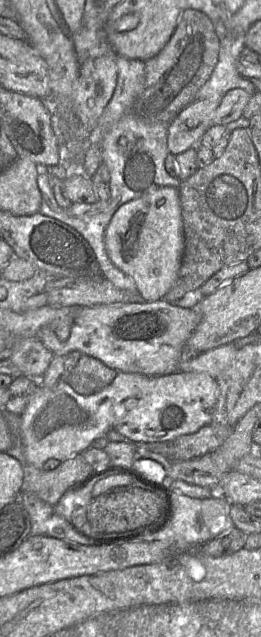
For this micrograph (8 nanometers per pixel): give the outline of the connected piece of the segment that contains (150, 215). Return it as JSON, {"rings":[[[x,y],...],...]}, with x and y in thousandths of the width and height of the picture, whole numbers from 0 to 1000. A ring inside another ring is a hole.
{"rings":[[[617,294],[467,322],[406,358],[402,386],[429,413],[513,440],[548,473],[625,469],[674,443],[709,389],[686,297]]]}

